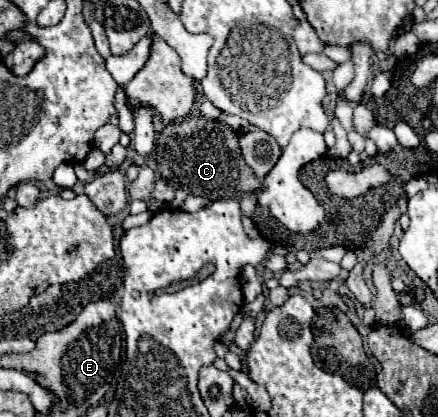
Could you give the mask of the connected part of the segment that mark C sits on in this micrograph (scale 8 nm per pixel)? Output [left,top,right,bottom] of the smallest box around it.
[156,114,262,200]

